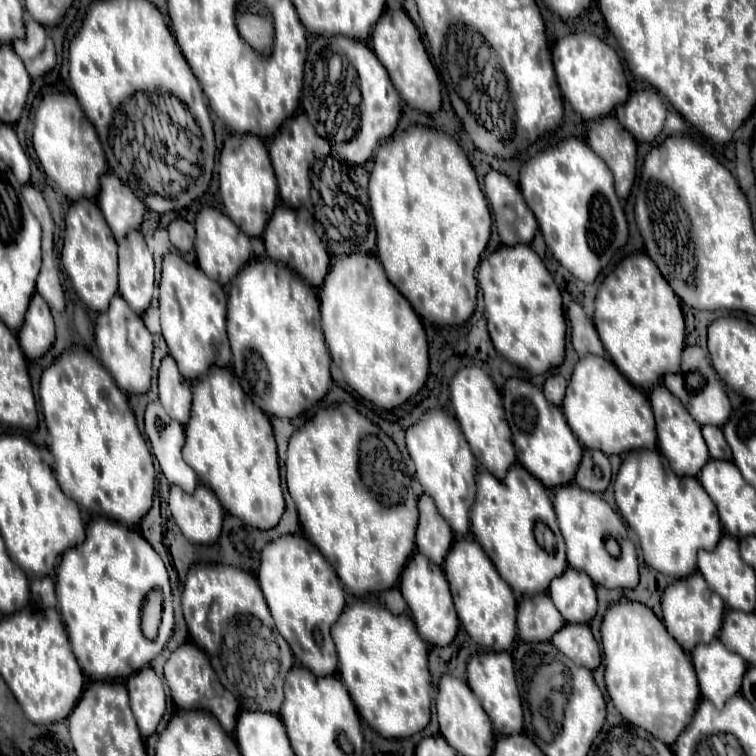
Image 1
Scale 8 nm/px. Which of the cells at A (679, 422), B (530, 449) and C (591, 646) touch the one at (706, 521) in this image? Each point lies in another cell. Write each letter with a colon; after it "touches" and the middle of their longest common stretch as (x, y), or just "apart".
A: touches (670, 466)
B: apart
C: apart

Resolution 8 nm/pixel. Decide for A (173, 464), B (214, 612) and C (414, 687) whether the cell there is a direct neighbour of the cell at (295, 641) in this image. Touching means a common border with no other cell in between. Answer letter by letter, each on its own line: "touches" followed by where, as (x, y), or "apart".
A: apart
B: touches (273, 619)
C: touches (333, 639)

